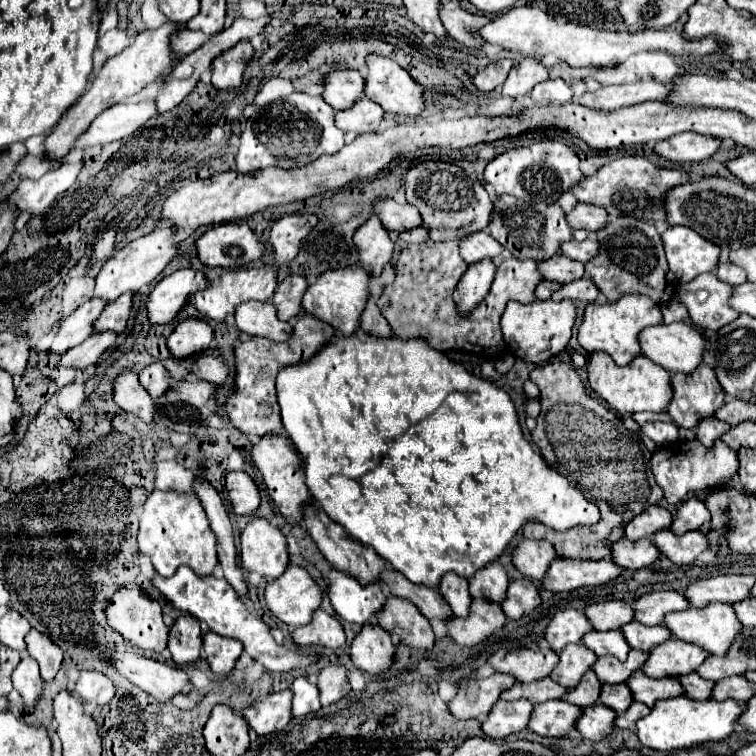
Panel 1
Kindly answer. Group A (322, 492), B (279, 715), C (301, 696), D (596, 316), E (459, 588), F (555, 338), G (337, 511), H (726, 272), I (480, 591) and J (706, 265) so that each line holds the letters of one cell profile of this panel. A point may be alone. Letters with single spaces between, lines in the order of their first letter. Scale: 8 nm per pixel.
A G
B
C
D
E
F
H
I
J

